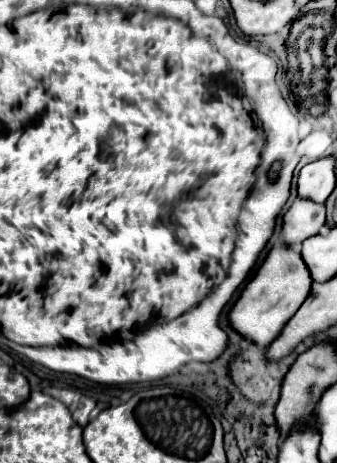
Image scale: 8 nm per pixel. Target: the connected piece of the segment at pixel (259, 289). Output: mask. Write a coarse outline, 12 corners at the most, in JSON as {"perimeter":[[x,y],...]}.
{"perimeter":[[276,243],[230,323],[270,345],[310,293],[302,255]]}

